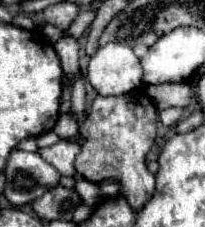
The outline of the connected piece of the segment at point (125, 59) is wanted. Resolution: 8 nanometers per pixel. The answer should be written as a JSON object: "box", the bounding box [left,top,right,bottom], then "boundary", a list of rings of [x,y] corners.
{"box":[86,43,142,95],"boundary":[[[106,43],[90,57],[86,79],[98,95],[124,95],[142,85],[142,65],[128,45]]]}

